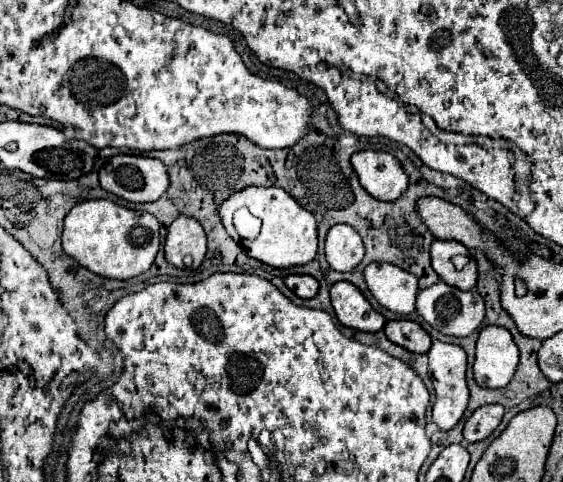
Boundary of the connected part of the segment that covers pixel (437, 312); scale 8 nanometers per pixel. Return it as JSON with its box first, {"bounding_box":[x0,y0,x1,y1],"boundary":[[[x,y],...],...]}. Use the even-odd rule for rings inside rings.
{"bounding_box":[417,282,485,336],"boundary":[[[437,282],[417,294],[417,312],[441,334],[447,336],[469,336],[475,332],[485,318],[485,302],[477,290],[463,292],[445,282]]]}

